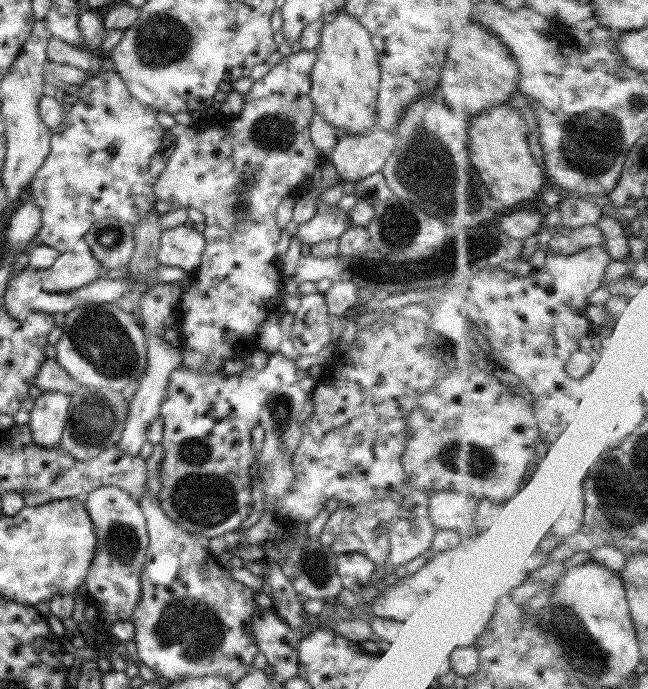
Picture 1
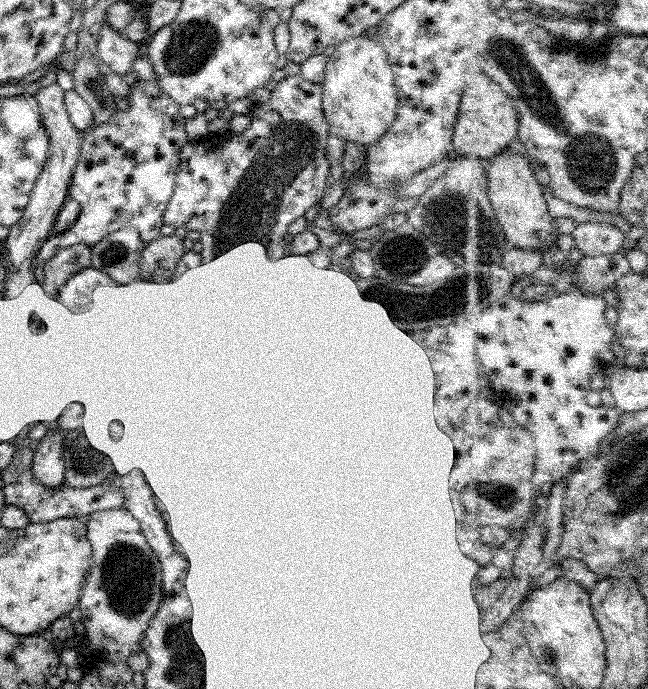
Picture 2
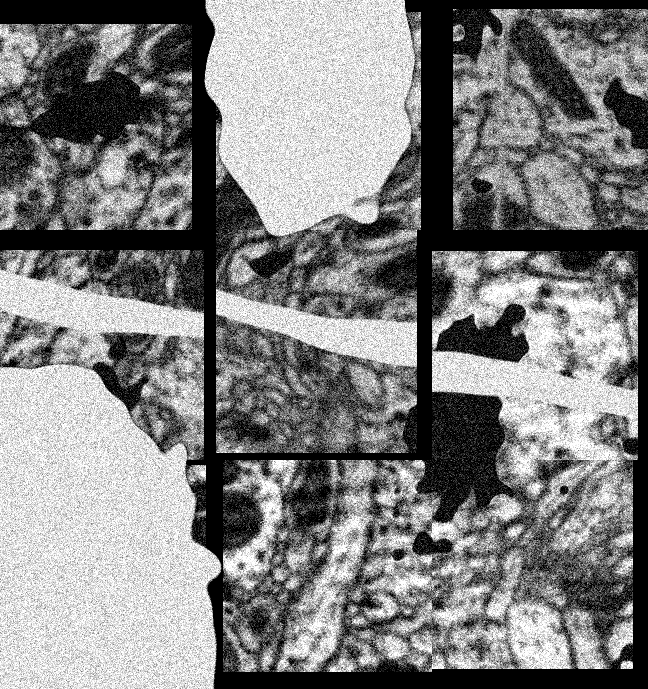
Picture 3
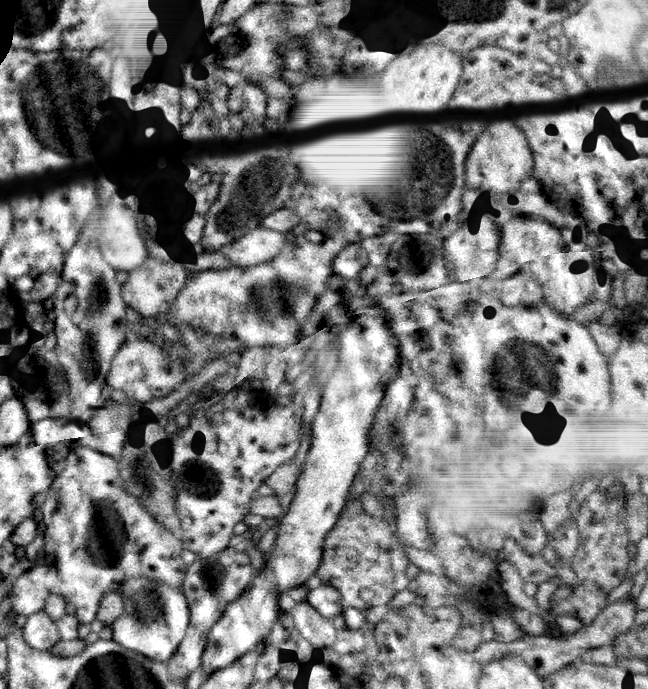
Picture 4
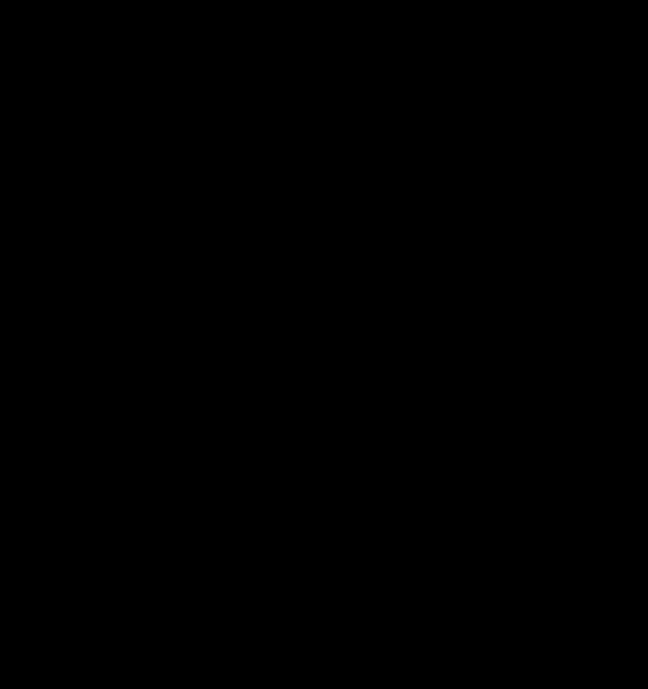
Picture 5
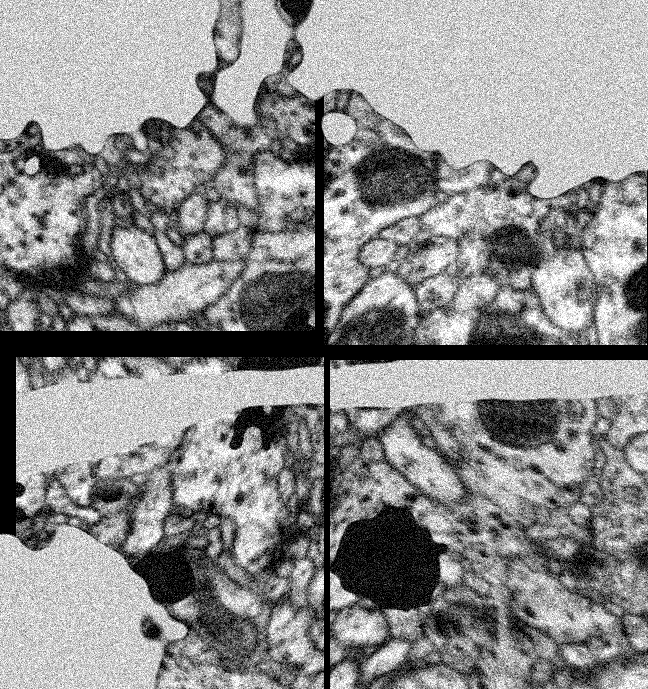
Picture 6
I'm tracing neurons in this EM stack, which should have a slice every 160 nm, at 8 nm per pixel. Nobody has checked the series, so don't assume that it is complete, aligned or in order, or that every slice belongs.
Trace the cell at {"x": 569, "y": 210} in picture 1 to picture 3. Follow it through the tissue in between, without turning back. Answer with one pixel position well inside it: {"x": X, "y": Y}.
{"x": 647, "y": 199}

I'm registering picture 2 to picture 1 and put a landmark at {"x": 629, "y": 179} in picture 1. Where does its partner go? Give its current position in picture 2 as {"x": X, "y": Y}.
{"x": 633, "y": 207}

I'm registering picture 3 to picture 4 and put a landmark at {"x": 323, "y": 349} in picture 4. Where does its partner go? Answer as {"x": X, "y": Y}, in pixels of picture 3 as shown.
{"x": 295, "y": 382}

